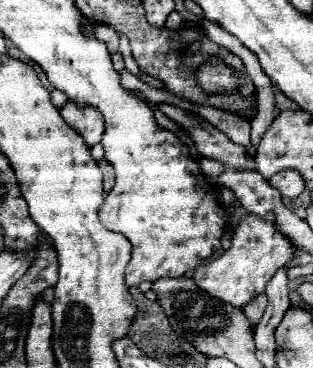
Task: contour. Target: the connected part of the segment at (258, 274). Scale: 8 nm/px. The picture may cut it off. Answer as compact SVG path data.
M250 214L242 218L240 224L236 226L232 246L228 250L222 256L214 258L210 264L194 270L194 282L210 296L226 304L232 304L234 308L244 308L250 300L254 300L258 294L264 292L274 272L290 262L292 252L294 246L286 240L286 236L280 236L280 232L276 232L272 216L260 218Z

